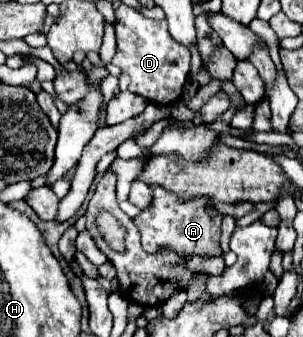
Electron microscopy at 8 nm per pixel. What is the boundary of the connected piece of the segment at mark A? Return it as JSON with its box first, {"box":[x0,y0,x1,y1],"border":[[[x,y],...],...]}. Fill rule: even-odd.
{"box":[135,187,223,255],"border":[[[153,187],[153,203],[149,209],[141,211],[139,217],[135,217],[135,225],[141,231],[141,245],[147,253],[157,253],[163,247],[175,249],[181,255],[223,255],[219,247],[219,227],[221,227],[221,215],[211,209],[213,203],[209,197],[199,197],[193,201],[183,201],[175,197],[173,193],[167,193],[161,187]]]}

